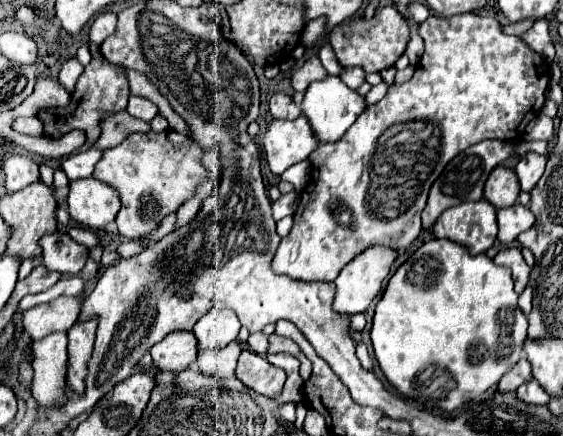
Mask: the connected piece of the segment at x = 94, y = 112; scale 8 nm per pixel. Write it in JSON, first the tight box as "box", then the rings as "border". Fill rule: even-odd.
{"box":[36,57,130,143],"border":[[[96,57],[86,65],[84,73],[80,75],[80,79],[78,79],[78,83],[72,91],[70,105],[40,109],[36,117],[42,121],[42,135],[48,137],[48,139],[58,139],[58,137],[78,129],[78,131],[84,131],[88,143],[94,143],[102,133],[100,117],[126,109],[128,97],[130,97],[130,83],[128,83],[128,77],[126,77],[124,69],[120,69],[114,63],[108,63],[102,57]],[[74,99],[78,103],[74,103]]]}

